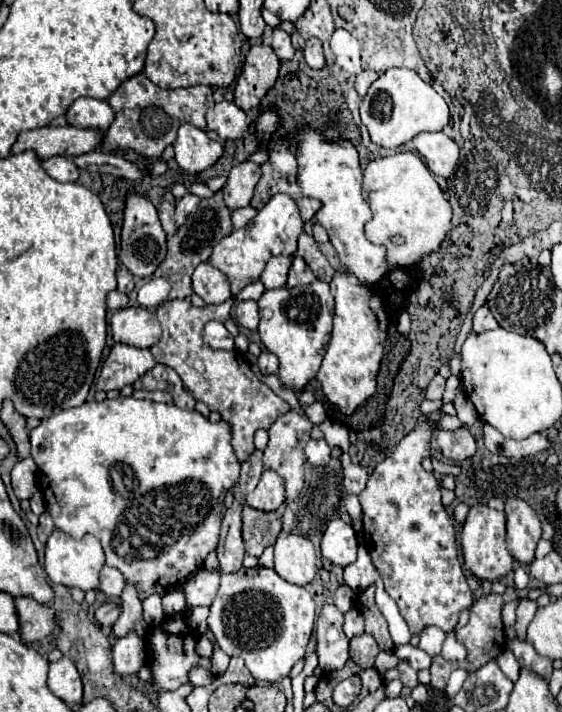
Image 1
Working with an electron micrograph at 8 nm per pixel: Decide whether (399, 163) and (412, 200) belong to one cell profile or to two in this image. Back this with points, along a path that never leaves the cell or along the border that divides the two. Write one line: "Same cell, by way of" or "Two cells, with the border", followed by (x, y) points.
Same cell, by way of (395, 183)

